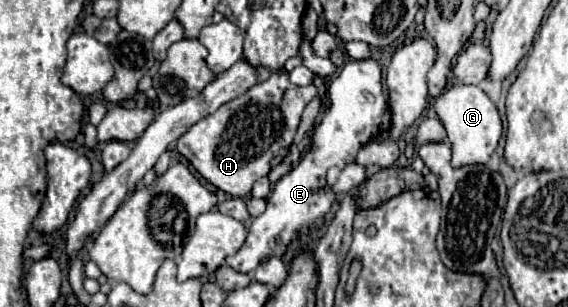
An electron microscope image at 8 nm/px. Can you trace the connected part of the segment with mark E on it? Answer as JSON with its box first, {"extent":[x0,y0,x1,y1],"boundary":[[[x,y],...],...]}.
{"extent":[227,59,391,273],"boundary":[[[375,59],[347,61],[329,85],[329,101],[331,105],[323,113],[323,119],[307,133],[307,139],[311,139],[307,153],[287,175],[275,183],[267,197],[267,209],[263,215],[251,221],[243,247],[235,255],[227,257],[227,265],[235,271],[251,273],[261,261],[275,255],[281,257],[293,239],[307,231],[319,229],[325,215],[337,201],[337,193],[327,185],[325,179],[327,169],[343,169],[353,163],[359,149],[391,125],[391,111],[381,85],[381,67]]]}

